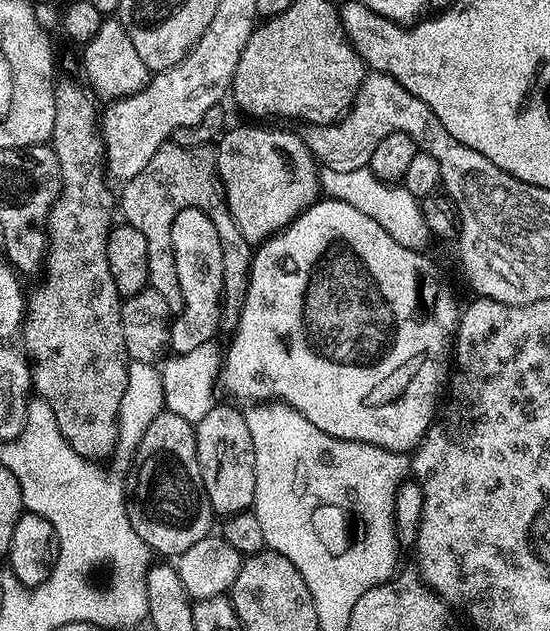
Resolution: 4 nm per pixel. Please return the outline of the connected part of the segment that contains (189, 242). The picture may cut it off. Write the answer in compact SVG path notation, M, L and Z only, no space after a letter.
M192 208L180 210L180 214L172 218L170 241L174 251L176 278L180 282L182 311L170 321L169 351L183 356L188 354L188 350L207 347L211 343L214 331L220 328L224 282L222 243L216 226L212 226L212 222L205 216L196 215Z

